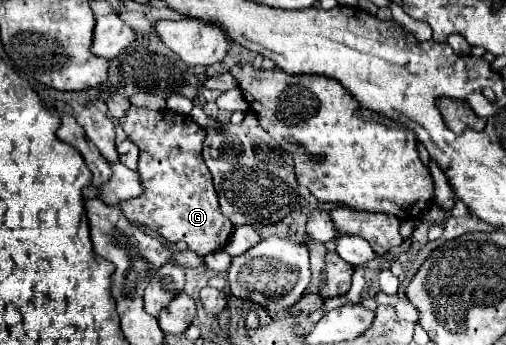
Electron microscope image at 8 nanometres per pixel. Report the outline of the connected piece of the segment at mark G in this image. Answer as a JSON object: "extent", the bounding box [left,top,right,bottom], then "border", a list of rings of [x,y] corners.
{"extent":[120,106,234,256],"border":[[[132,106],[128,116],[122,120],[122,128],[140,148],[138,168],[144,184],[144,196],[120,204],[128,220],[138,226],[152,228],[168,242],[184,240],[198,256],[224,250],[234,226],[220,212],[210,172],[202,160],[204,128],[184,114],[170,110],[152,112],[136,106]]]}

